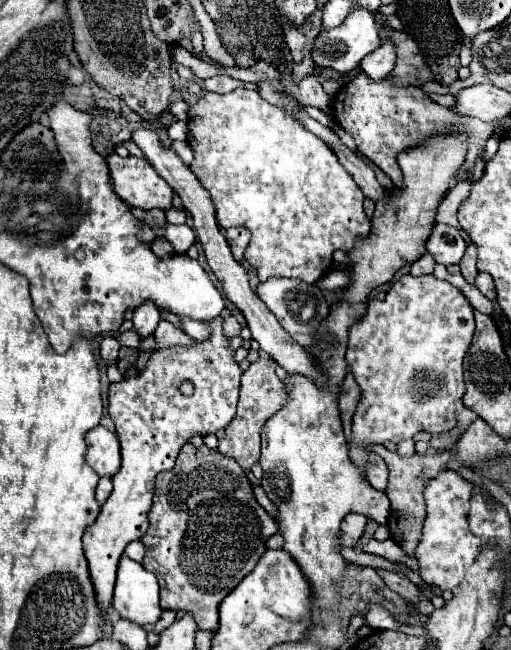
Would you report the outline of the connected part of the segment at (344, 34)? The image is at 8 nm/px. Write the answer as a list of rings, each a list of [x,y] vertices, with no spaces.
[[[355,9],[339,27],[329,29],[315,39],[311,57],[317,67],[331,67],[339,73],[347,73],[355,69],[361,63],[361,59],[369,55],[371,51],[375,51],[379,45],[381,45],[381,37],[379,37],[379,29],[375,25],[373,15],[365,9]]]

